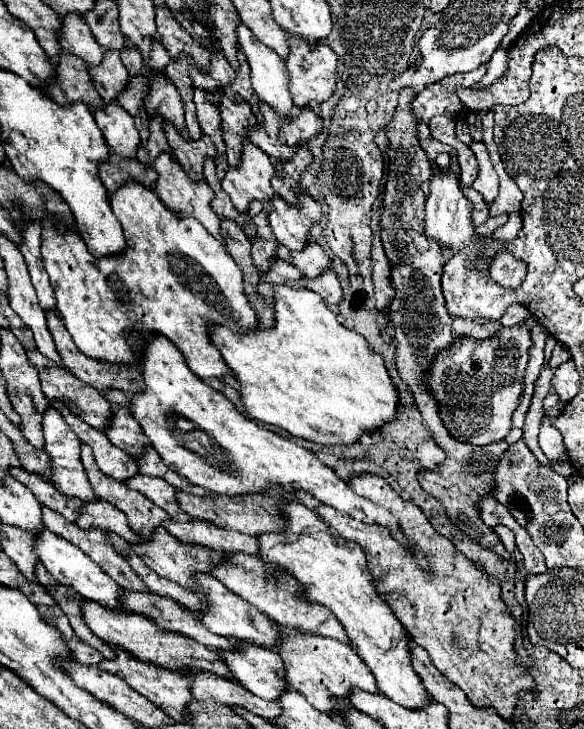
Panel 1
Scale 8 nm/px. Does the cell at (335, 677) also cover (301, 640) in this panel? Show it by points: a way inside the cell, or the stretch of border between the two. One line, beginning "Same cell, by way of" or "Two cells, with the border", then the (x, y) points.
Same cell, by way of (322, 665)

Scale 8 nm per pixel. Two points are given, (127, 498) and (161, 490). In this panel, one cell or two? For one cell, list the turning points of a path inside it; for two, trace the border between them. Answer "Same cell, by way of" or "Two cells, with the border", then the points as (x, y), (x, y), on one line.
Two cells, with the border (125, 482), (129, 489), (143, 493), (155, 505), (161, 506), (161, 509), (164, 509), (169, 514), (169, 518)

